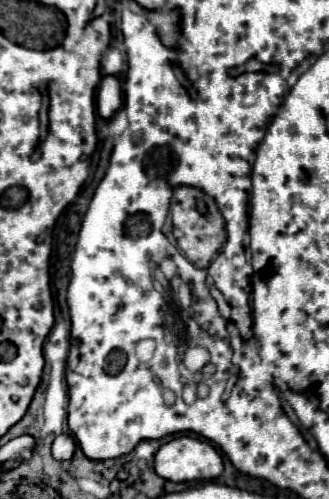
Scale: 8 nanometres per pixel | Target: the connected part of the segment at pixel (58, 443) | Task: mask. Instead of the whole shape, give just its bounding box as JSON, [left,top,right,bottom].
[53,434,75,462]

